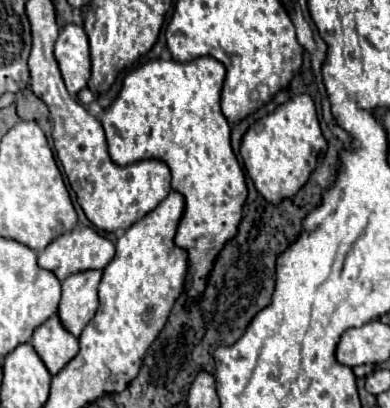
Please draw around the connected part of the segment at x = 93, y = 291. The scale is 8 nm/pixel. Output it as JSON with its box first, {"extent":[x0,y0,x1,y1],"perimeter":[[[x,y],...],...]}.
{"extent":[59,270,101,338],"perimeter":[[[87,270],[69,276],[61,282],[61,302],[59,302],[59,320],[65,330],[79,338],[81,330],[89,324],[97,312],[97,286],[101,280],[99,270]]]}

